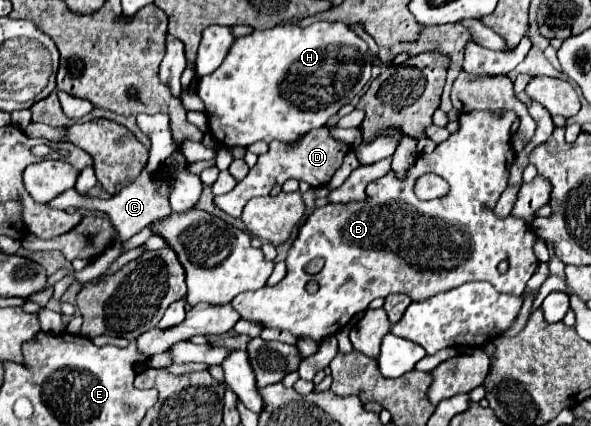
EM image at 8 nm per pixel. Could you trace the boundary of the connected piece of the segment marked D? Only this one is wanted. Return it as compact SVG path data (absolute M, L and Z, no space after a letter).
M328 126L312 130L310 134L306 134L306 138L302 138L302 142L298 146L286 146L286 144L274 140L274 142L270 142L270 150L266 154L258 156L258 162L254 168L250 168L248 176L244 180L240 180L232 192L228 192L224 196L216 196L214 204L220 210L224 210L226 214L240 218L240 210L246 206L246 202L250 198L268 196L274 186L282 186L290 178L304 180L310 184L310 188L318 188L322 184L328 184L330 178L334 176L334 172L342 166L342 160L348 154L348 150L350 150L350 146L336 140L330 134Z

